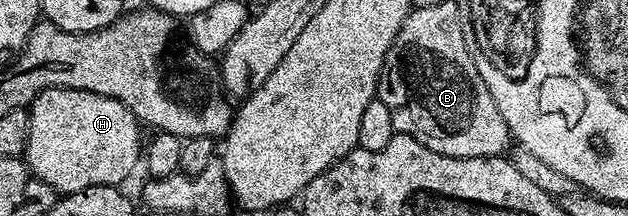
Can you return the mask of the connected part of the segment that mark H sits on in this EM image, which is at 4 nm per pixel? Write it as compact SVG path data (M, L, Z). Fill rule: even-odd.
M55 86L40 91L28 110L28 119L30 132L22 155L23 161L27 162L32 175L41 178L51 190L56 191L57 195L82 192L91 186L120 186L131 176L132 169L136 165L138 167L141 165L141 123L130 108L126 108L126 104L110 96L98 96L94 92Z

